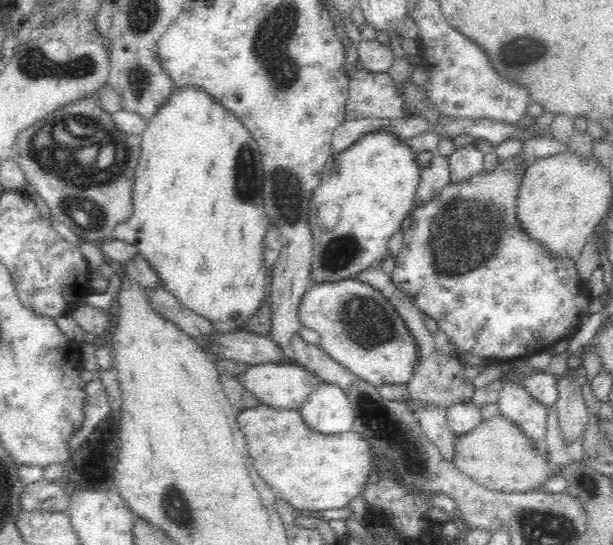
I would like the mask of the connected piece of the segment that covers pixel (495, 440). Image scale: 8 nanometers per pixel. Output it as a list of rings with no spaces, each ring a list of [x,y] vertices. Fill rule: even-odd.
[[[499,412],[483,420],[469,434],[458,436],[456,449],[452,464],[477,484],[492,491],[511,494],[540,490],[542,484],[556,474],[554,466],[549,468],[545,443],[531,439],[515,421]]]

